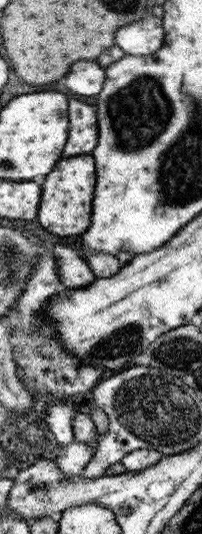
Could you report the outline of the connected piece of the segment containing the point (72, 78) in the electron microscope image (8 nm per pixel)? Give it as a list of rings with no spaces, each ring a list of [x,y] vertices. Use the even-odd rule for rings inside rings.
[[[76,62],[74,70],[66,74],[66,88],[80,96],[96,96],[102,90],[102,84],[104,84],[104,68],[98,66],[96,62]]]

